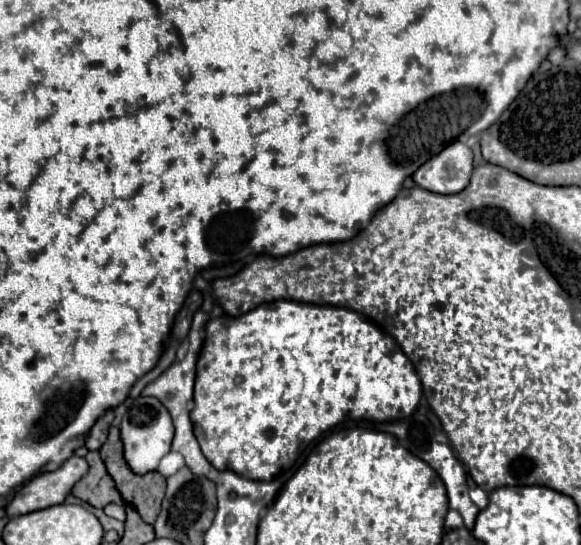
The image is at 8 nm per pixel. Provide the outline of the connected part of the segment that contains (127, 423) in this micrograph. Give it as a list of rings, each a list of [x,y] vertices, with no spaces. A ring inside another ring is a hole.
[[[155,397],[133,399],[121,421],[121,441],[125,449],[123,451],[125,463],[133,473],[145,475],[145,473],[157,471],[159,461],[171,451],[171,441],[173,441],[173,423],[163,403]]]

